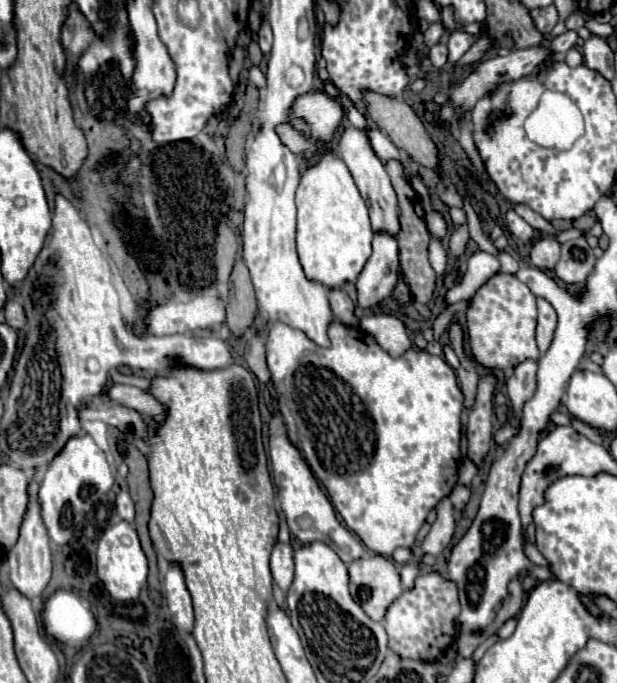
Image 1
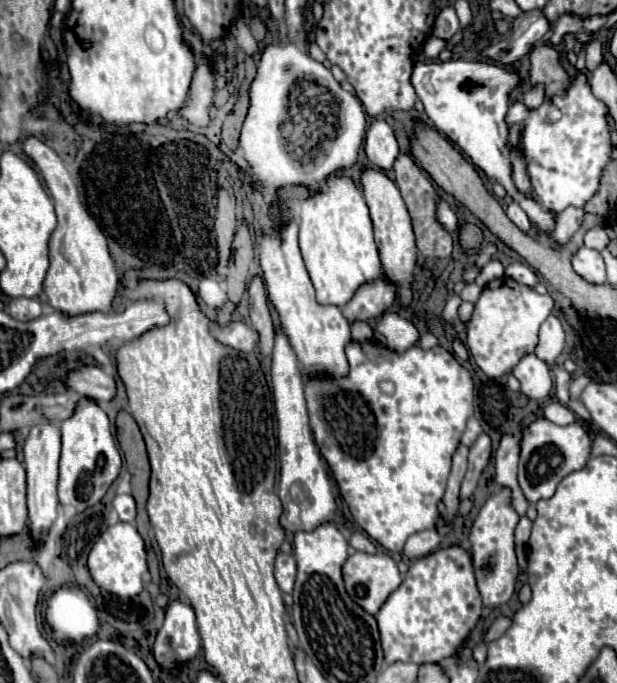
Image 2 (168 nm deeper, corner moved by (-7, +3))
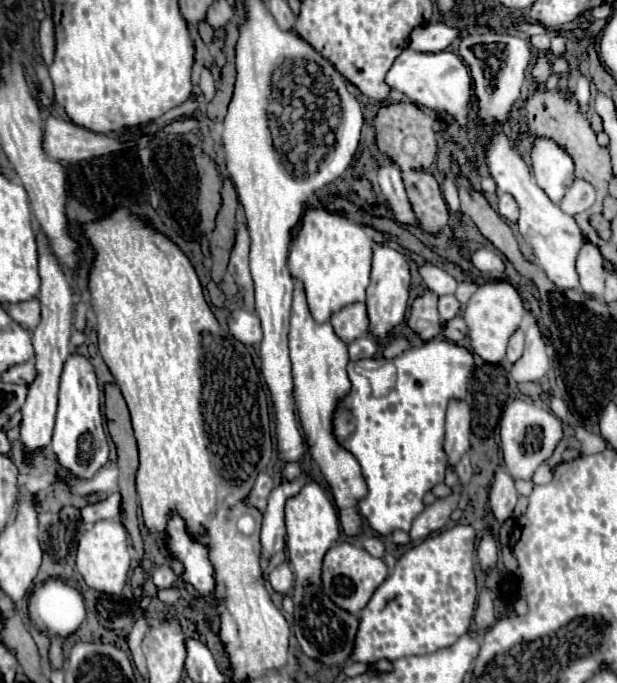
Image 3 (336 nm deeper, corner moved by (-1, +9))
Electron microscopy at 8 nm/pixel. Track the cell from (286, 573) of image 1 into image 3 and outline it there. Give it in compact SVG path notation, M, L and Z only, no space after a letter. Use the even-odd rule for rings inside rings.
M285 562L285 564L277 566L275 570L271 570L269 584L273 586L275 592L287 594L291 590L291 586L293 586L293 570L291 570L291 566Z

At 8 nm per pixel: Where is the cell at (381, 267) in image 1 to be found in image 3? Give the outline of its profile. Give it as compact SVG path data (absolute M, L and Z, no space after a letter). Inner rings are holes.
M359 302L359 304L349 304L349 306L341 308L339 312L335 312L331 316L331 326L337 332L337 336L341 336L341 340L345 340L345 344L365 336L367 328L369 328L365 304Z

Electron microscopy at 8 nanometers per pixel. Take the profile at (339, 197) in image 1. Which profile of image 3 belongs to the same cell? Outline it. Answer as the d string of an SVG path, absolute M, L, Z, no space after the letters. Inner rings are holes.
M309 210L303 216L301 228L295 236L289 254L289 270L295 280L303 282L307 306L317 322L329 322L331 314L353 302L365 302L365 290L369 286L371 250L373 242L367 232L341 216L327 210Z

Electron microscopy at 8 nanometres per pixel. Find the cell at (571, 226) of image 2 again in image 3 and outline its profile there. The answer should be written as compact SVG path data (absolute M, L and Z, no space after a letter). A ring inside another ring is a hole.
M575 178L559 206L561 206L561 210L565 214L573 216L577 212L585 212L593 202L595 202L595 190L593 190L593 186L587 180Z

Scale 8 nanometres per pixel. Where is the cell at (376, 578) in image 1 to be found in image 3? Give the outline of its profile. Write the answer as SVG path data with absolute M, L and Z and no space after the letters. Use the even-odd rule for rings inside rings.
M341 542L341 544L335 544L333 548L329 548L329 552L325 554L325 560L323 560L323 568L321 568L323 592L333 600L333 604L337 604L339 608L353 612L353 614L359 614L365 608L365 604L373 596L375 588L385 578L387 578L385 562L349 542Z

